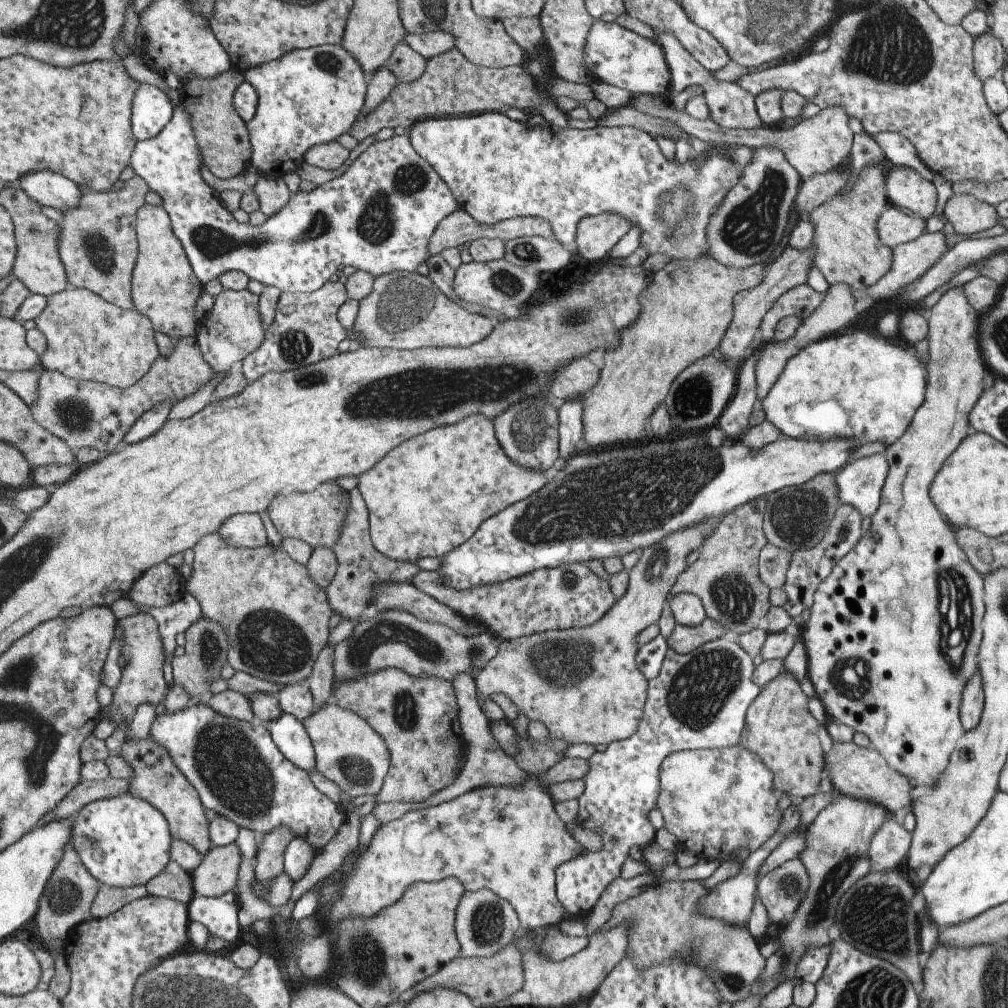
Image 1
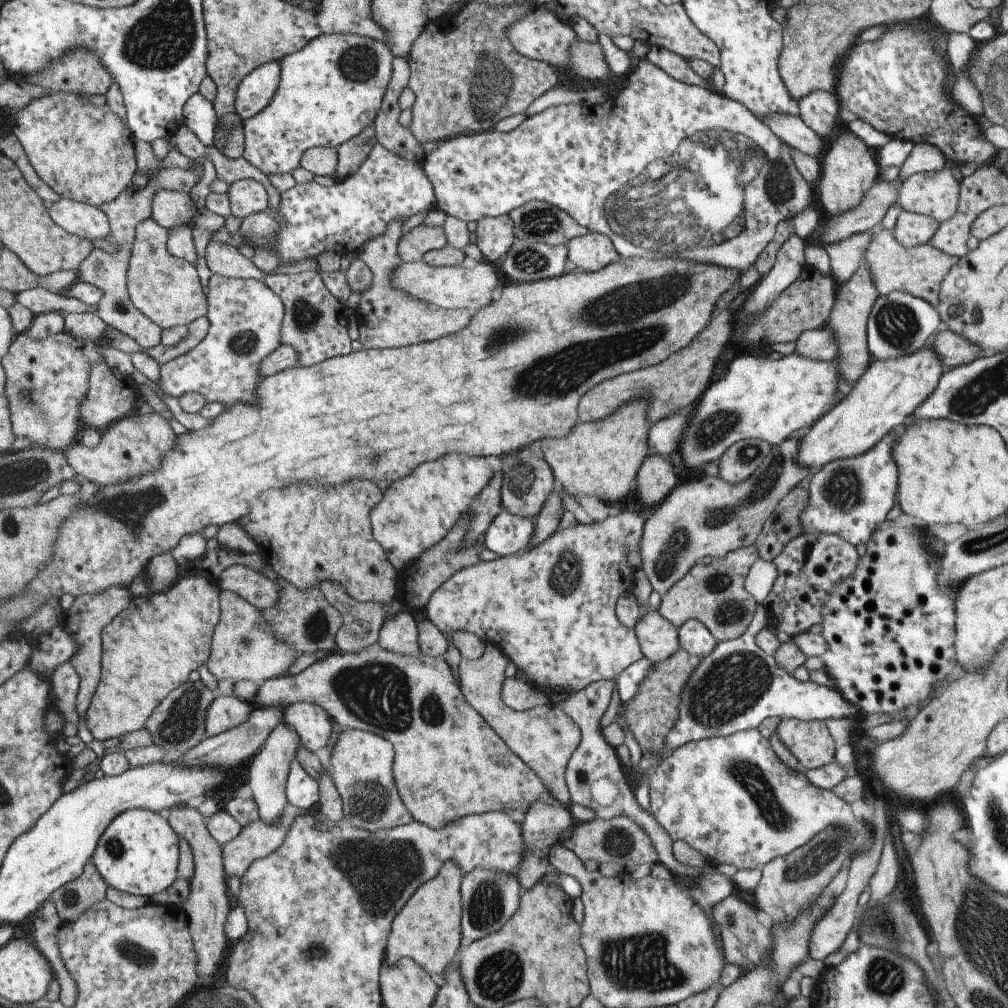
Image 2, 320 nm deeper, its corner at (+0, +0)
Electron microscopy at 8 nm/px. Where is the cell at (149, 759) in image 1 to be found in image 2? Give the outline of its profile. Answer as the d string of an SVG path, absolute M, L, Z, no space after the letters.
M173 806L171 810L164 813L170 828L179 838L187 842L193 860L193 877L188 882L189 896L181 905L184 914L187 916L189 933L195 948L195 972L197 972L197 986L209 984L213 974L219 968L223 951L227 951L230 945L224 936L223 926L230 912L229 900L227 899L226 878L222 868L221 846L211 838L205 827L205 820L195 808L185 806Z

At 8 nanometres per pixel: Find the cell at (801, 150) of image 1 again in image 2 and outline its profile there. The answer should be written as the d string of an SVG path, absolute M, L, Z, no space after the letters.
M849 132L840 134L837 138L832 138L818 161L819 180L815 184L817 186L815 191L819 195L819 202L821 202L823 210L828 215L835 216L835 214L841 214L845 210L855 208L855 204L859 204L863 194L880 177L877 172L877 164L871 158L869 147L854 134L849 134Z

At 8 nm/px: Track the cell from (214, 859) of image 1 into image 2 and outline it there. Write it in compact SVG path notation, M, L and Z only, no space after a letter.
M287 803L277 822L265 824L258 819L240 828L239 835L234 840L221 846L224 876L241 878L251 862L264 858L279 848L295 816L308 815L315 807L317 805L309 810L301 810Z

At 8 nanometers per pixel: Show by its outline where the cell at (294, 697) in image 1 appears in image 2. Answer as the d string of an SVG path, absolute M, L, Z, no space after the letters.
M300 701L283 709L282 723L287 730L295 732L299 738L300 745L315 753L315 750L323 748L329 739L331 719L325 714L323 708L317 704Z

